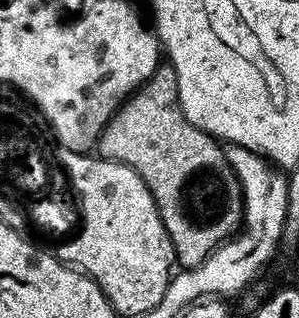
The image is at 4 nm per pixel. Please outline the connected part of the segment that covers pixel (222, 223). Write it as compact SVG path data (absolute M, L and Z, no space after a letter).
M158 64L152 77L114 113L100 135L99 153L108 160L121 161L131 167L141 176L143 183L147 183L147 191L151 191L155 199L159 219L163 219L163 227L167 227L167 235L173 244L173 255L181 269L190 269L203 263L211 251L218 249L240 230L243 220L241 184L237 182L237 176L233 174L225 158L225 150L217 138L185 119L181 100L177 97L177 76L172 65Z

